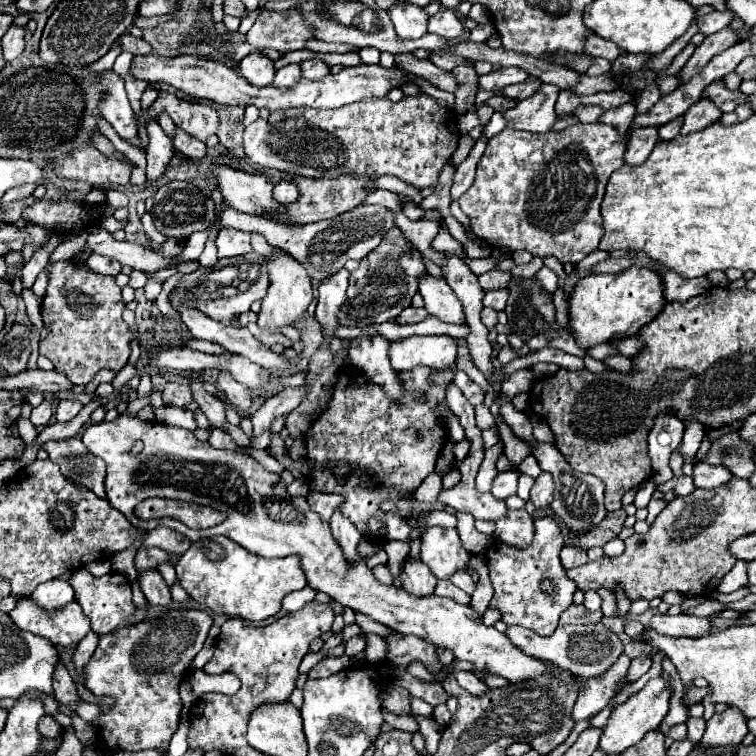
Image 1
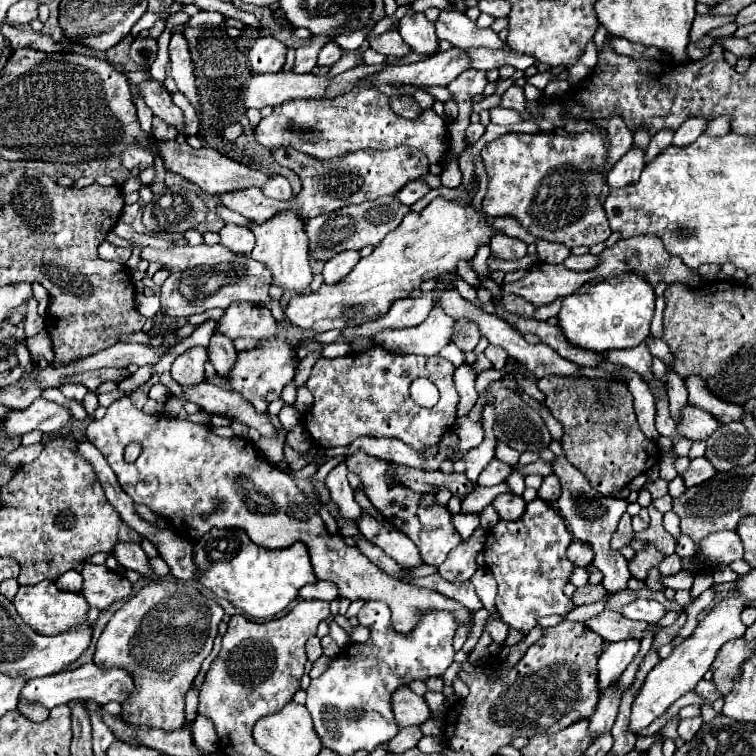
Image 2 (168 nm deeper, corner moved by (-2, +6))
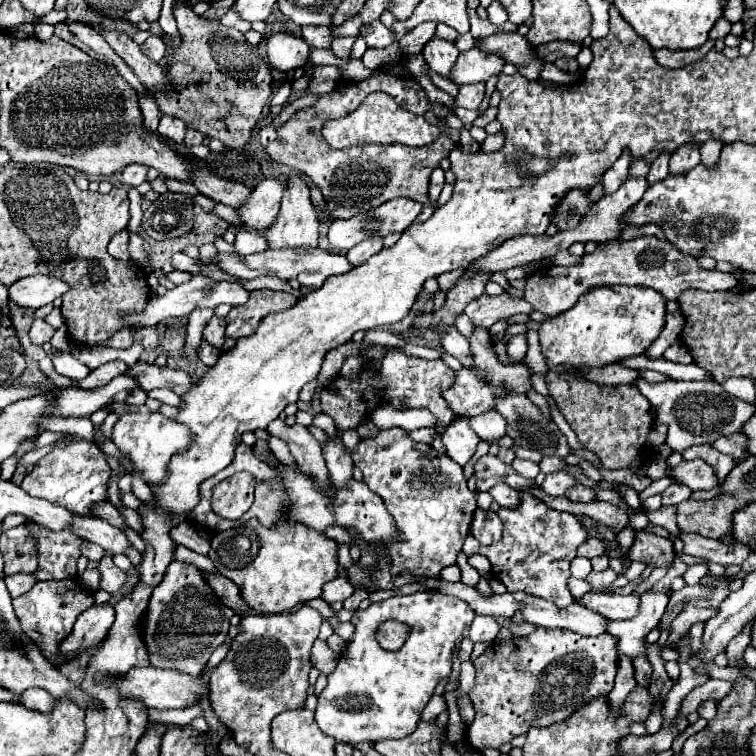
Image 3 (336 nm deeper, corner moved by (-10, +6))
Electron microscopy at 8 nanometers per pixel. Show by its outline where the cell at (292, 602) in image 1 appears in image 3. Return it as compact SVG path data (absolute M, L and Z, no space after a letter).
M340 574L338 578L330 580L328 584L324 584L322 588L322 598L332 604L332 602L338 602L338 600L346 600L350 594L354 592L354 588L348 584L348 578L344 574Z

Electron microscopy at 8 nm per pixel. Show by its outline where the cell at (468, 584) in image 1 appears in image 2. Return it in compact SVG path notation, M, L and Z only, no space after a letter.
M476 528L474 534L466 540L466 542L460 542L446 558L446 562L438 568L438 574L442 574L444 580L450 580L450 582L466 582L470 580L470 576L476 572L476 554L484 548L484 542L486 542L486 530L484 528Z

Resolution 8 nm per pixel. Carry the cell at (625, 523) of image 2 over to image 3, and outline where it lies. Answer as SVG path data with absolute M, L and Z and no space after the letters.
M646 530L636 532L634 542L628 550L630 560L642 560L646 564L652 562L654 566L670 566L672 556L674 556L674 550L672 550L670 538L660 538Z

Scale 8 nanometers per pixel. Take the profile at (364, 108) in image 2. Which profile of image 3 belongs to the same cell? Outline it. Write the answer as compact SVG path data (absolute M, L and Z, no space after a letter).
M372 92L364 98L364 102L344 118L326 120L322 126L322 138L330 148L348 148L354 144L406 144L406 146L422 146L432 144L440 136L440 130L428 124L422 116L410 114L400 108L392 96L384 92Z

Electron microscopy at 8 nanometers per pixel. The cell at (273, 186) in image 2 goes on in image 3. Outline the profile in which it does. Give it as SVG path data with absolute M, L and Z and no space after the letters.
M264 178L254 190L248 202L238 208L238 214L246 228L264 230L272 220L276 218L276 212L280 208L280 200L286 192L286 186L280 184L274 178Z

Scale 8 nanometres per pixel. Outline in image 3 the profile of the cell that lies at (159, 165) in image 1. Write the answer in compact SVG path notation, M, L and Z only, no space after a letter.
M162 116L160 118L160 126L158 126L158 132L170 140L174 140L176 144L182 144L184 142L184 132L186 132L186 124L178 118L172 118L172 116Z

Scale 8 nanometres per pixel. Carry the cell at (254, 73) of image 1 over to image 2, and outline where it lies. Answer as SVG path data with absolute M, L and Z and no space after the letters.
M264 36L258 38L248 54L250 58L250 66L254 68L254 72L280 72L284 62L286 62L286 50L288 46L278 42L272 36Z

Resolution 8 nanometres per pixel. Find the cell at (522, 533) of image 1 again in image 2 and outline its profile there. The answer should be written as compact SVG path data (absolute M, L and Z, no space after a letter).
M498 494L492 506L496 508L502 520L518 520L524 514L526 502L522 500L522 496L516 496L516 494Z

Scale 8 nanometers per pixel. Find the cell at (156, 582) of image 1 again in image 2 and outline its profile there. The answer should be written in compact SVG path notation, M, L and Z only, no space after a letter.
M116 542L116 548L112 552L116 556L116 560L126 566L128 570L136 570L138 574L150 578L152 576L152 568L148 564L148 556L144 554L144 550L140 548L140 544L136 542Z

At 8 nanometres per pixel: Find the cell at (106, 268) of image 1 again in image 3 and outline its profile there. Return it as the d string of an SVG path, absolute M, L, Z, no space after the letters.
M120 230L108 244L108 252L110 256L114 256L116 260L130 260L130 252L128 252L128 232Z

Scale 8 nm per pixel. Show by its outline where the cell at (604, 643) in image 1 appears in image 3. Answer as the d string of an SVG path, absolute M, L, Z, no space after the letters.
M478 614L474 618L474 622L472 622L472 626L470 626L470 634L468 636L470 636L472 642L492 642L496 638L498 630L500 630L500 626L498 626L496 618Z

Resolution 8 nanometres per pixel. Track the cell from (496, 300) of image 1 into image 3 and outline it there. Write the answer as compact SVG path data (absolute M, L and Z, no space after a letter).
M640 236L632 240L602 242L594 254L586 254L582 258L582 264L568 267L551 266L546 274L534 272L532 276L526 278L524 298L534 306L534 310L548 316L558 316L568 308L572 308L580 298L580 294L598 286L614 286L614 284L648 286L660 292L666 300L676 300L680 292L690 288L706 292L732 290L738 286L738 280L734 274L700 268L694 256L688 256L678 248L672 248L672 244L668 244L666 240L660 240L656 236Z

